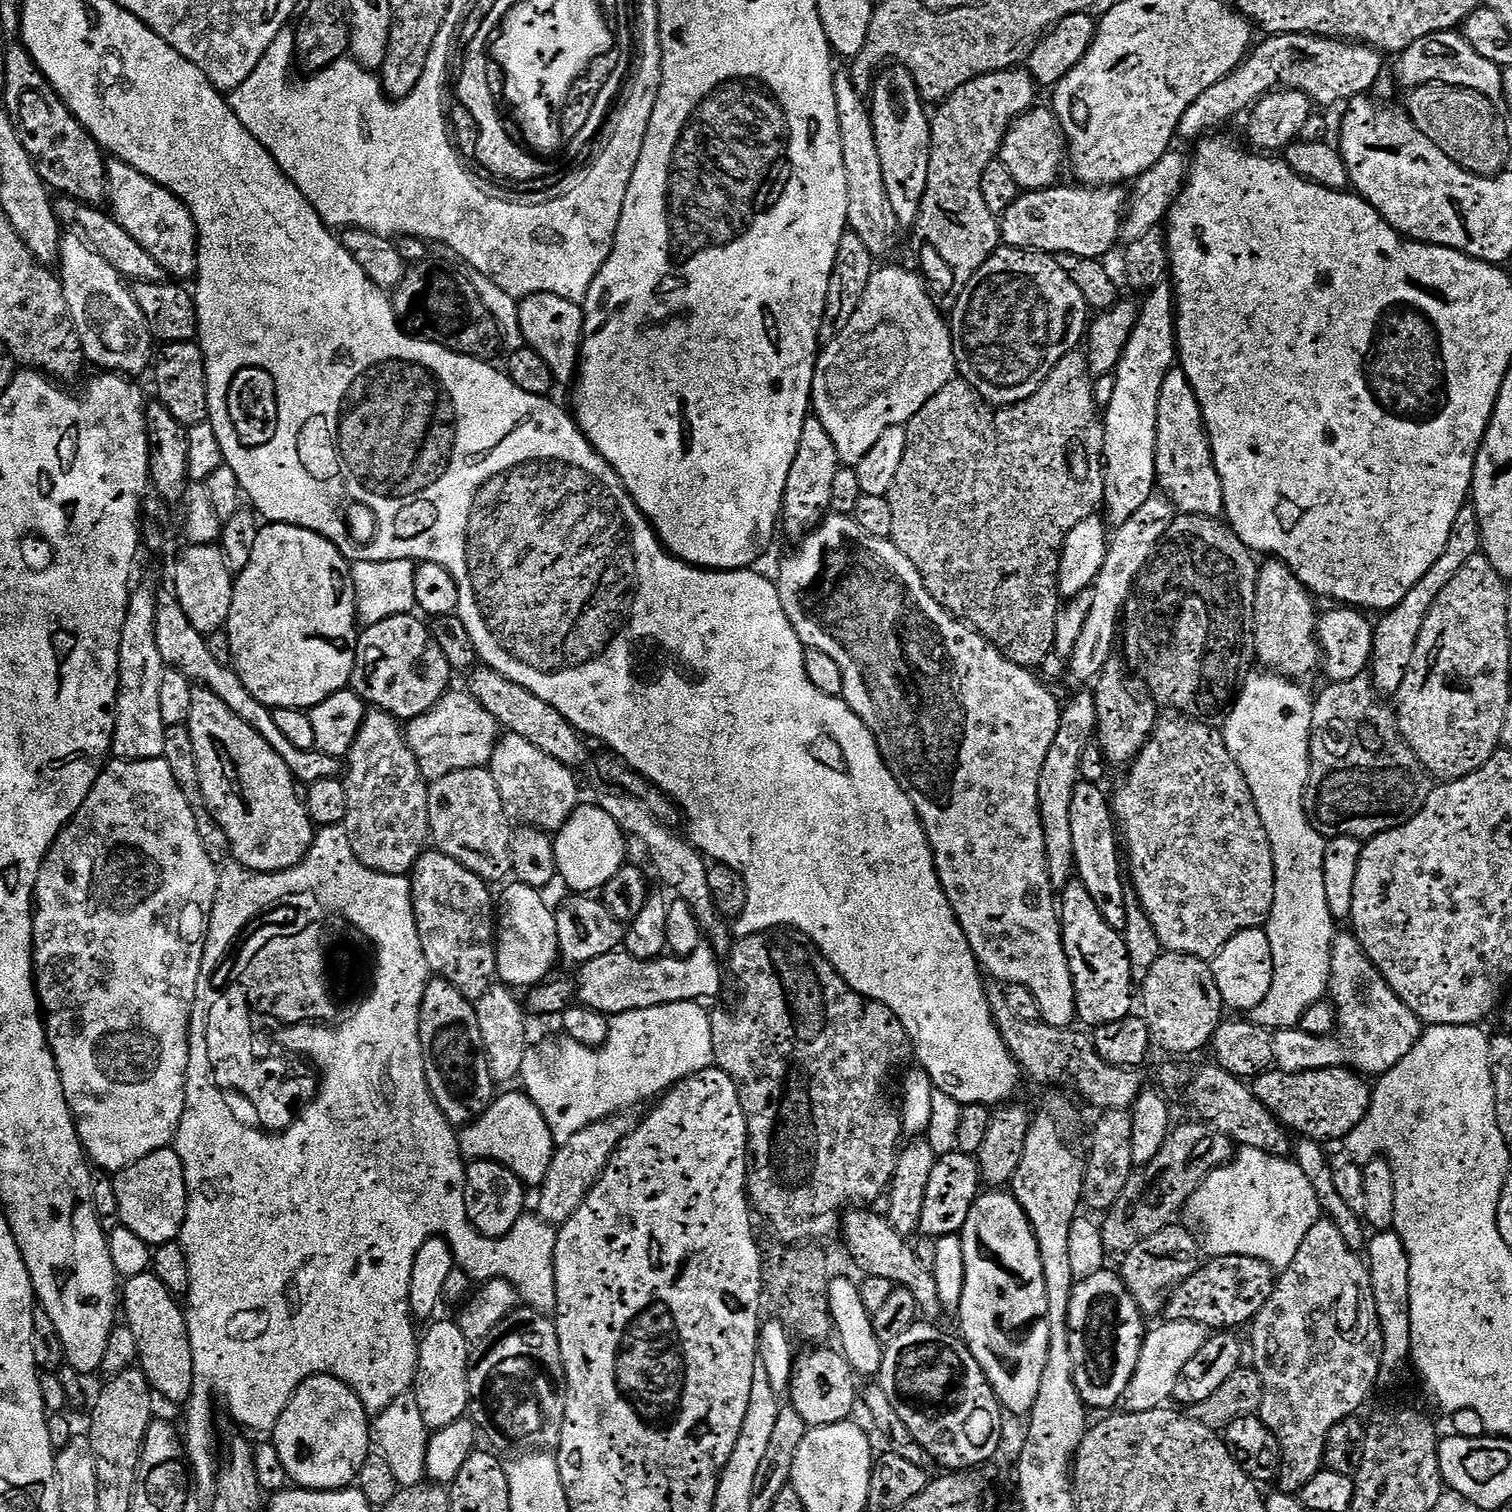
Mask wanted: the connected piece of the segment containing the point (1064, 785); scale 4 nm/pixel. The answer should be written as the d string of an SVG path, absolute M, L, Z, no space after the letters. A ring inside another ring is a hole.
M1091 691L1080 692L1069 704L1063 705L1058 734L1054 738L1054 746L1050 746L1050 754L1046 754L1046 762L1042 766L1039 778L1040 813L1043 818L1044 833L1050 842L1056 840L1070 842L1074 838L1074 833L1070 830L1070 805L1074 799L1076 785L1081 783L1082 750L1086 750L1086 746L1093 743L1095 734L1096 697Z

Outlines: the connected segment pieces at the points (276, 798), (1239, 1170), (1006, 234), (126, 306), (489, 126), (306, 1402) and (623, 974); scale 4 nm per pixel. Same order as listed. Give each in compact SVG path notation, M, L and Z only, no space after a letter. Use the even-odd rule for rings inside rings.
M193 687L186 727L194 742L200 789L213 818L220 823L222 830L226 830L226 838L230 838L231 859L252 872L281 872L293 868L295 864L302 864L312 848L314 825L304 809L301 793L296 793L298 781L292 775L289 761L285 757L283 760L268 745L266 737L259 736L218 693L208 688L211 687Z
M1240 1148L1233 1159L1211 1172L1188 1199L1186 1212L1198 1223L1204 1224L1202 1240L1207 1251L1208 1248L1212 1251L1213 1257L1249 1256L1258 1258L1263 1264L1269 1264L1273 1270L1286 1269L1290 1262L1294 1262L1294 1254L1298 1254L1298 1246L1302 1246L1310 1226L1314 1226L1322 1216L1314 1186L1310 1186L1310 1178L1302 1174L1295 1162L1253 1148Z
M1120 186L1060 187L1021 191L1014 206L999 217L1001 241L1009 248L1021 248L1027 252L1065 252L1095 260L1107 257L1107 252L1121 243L1120 227L1124 225L1130 203L1129 193Z
M68 235L60 241L58 275L74 330L78 330L78 338L82 342L85 361L112 374L133 374L147 368L149 371L154 360L154 339L143 310L118 270L91 248L83 236Z
M472 48L472 56L462 56L462 58L468 61L468 72L458 72L456 96L460 99L461 106L472 115L472 120L480 131L480 137L476 140L477 162L504 182L544 179L550 172L549 161L533 154L523 143L515 144L511 134L504 129L504 124L500 121L500 112L496 109L496 96L492 93L491 82L488 81L490 56L480 56L480 52Z
M325 1375L311 1376L296 1391L276 1423L274 1435L274 1443L282 1458L282 1466L288 1471L289 1481L314 1492L334 1492L355 1485L374 1444L370 1435L370 1414L364 1409L363 1402L356 1397L352 1388L346 1387L338 1378Z
M704 942L698 946L698 950L683 958L675 954L665 954L654 960L639 960L626 950L602 954L602 958L594 958L579 969L578 1000L583 1007L593 1008L595 1012L603 1012L609 1018L626 1011L646 1010L647 1007L658 1007L668 1003L707 1002L706 1000L711 996L719 994L720 987L724 984L719 959L721 960L721 957L716 949Z

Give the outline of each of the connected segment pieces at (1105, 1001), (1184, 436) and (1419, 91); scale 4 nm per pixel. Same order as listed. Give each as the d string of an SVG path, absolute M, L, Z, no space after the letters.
M1072 878L1072 881L1065 886L1064 892L1062 888L1058 896L1058 911L1060 933L1064 935L1064 949L1076 991L1076 1013L1079 1023L1089 1024L1089 1029L1095 1030L1106 1026L1106 1022L1118 1022L1118 1018L1133 1015L1132 1003L1137 1003L1138 988L1132 979L1130 954L1126 950L1126 942L1117 928L1110 926L1110 922L1106 922L1102 910L1098 908L1098 902L1094 902L1090 890L1080 879Z
M1174 366L1162 382L1162 394L1158 394L1158 438L1156 439L1156 483L1189 516L1224 516L1222 478L1214 466L1212 447L1204 428L1202 410L1198 398L1186 378L1184 369Z
M1422 84L1407 93L1406 111L1412 121L1458 166L1476 176L1497 176L1509 163L1508 136L1500 125L1497 105L1474 90L1448 84Z

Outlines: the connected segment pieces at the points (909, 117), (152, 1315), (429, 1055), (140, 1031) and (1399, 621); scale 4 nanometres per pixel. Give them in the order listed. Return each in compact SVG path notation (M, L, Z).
M893 62L887 65L877 75L871 88L870 107L874 138L878 142L878 158L882 162L886 194L901 229L911 229L920 213L922 194L926 194L926 174L930 174L930 112L924 109L926 101L921 96L910 70L902 64Z
M149 1270L123 1281L122 1312L128 1315L126 1327L138 1342L139 1367L153 1389L159 1395L161 1392L172 1404L187 1405L192 1398L192 1388L196 1385L196 1375L188 1337L188 1321L181 1301Z
M441 976L429 979L426 986L426 994L420 1007L420 1041L424 1047L426 1082L432 1097L452 1125L460 1130L465 1129L475 1123L477 1117L483 1115L491 1106L498 1096L498 1084L492 1078L492 1067L482 1042L482 1030L478 1026L475 1003L464 997L458 986L446 982L446 978Z
M164 759L117 760L101 772L94 782L86 802L76 811L72 821L61 830L60 836L40 867L34 915L32 918L32 946L34 952L34 979L40 997L40 1007L46 1017L48 1044L60 1071L62 1090L72 1111L76 1129L85 1153L97 1169L108 1174L121 1172L134 1162L169 1147L175 1141L176 1131L182 1122L188 1086L188 1031L192 1009L199 990L203 954L208 947L208 923L218 894L221 869L210 858L200 837L198 822L186 794L174 778Z
M1466 506L1458 510L1458 518L1454 518L1454 530L1450 530L1450 542L1446 542L1446 550L1442 550L1438 562L1434 562L1434 566L1430 566L1430 570L1426 570L1426 574L1422 574L1418 582L1414 582L1410 594L1406 594L1406 598L1402 598L1398 606L1383 613L1375 621L1372 630L1374 646L1370 675L1372 685L1381 697L1395 697L1402 686L1402 681L1406 678L1406 670L1410 670L1410 658L1414 658L1414 646L1418 646L1418 634L1422 634L1422 622L1426 622L1426 614L1430 614L1430 606L1434 606L1438 594L1446 590L1446 582L1450 582L1450 578L1454 578L1454 574L1458 574L1458 570L1462 570L1462 566L1470 562L1470 558L1478 555L1481 548L1478 514L1475 508Z

